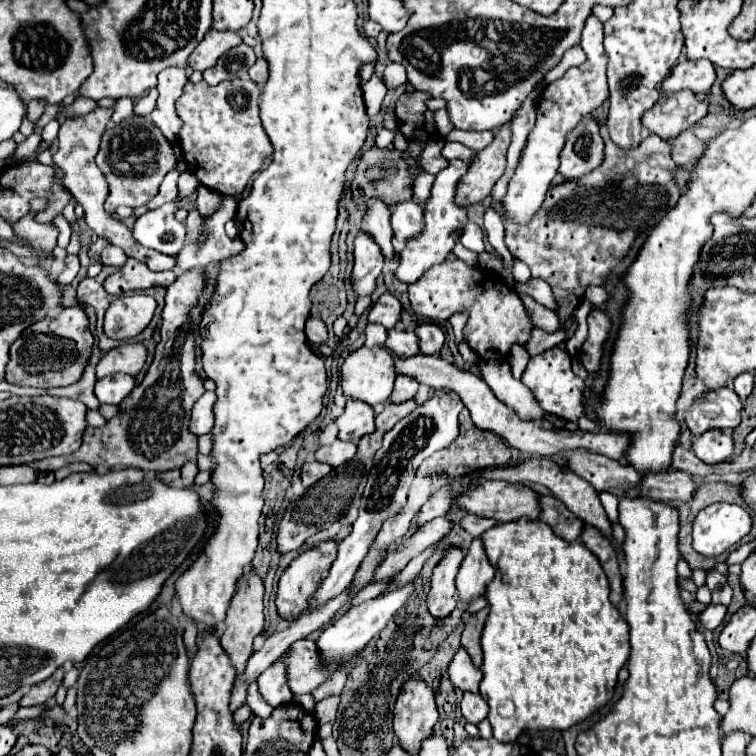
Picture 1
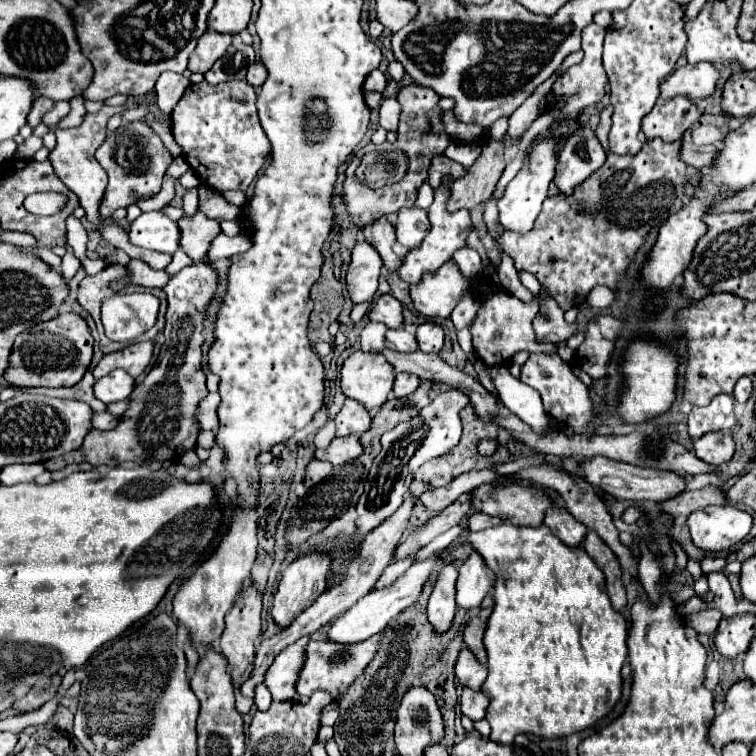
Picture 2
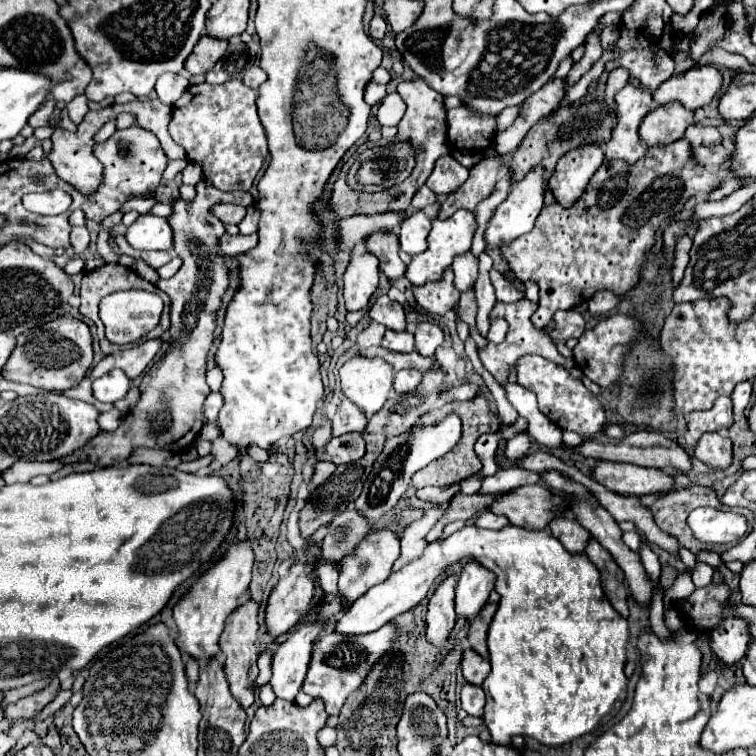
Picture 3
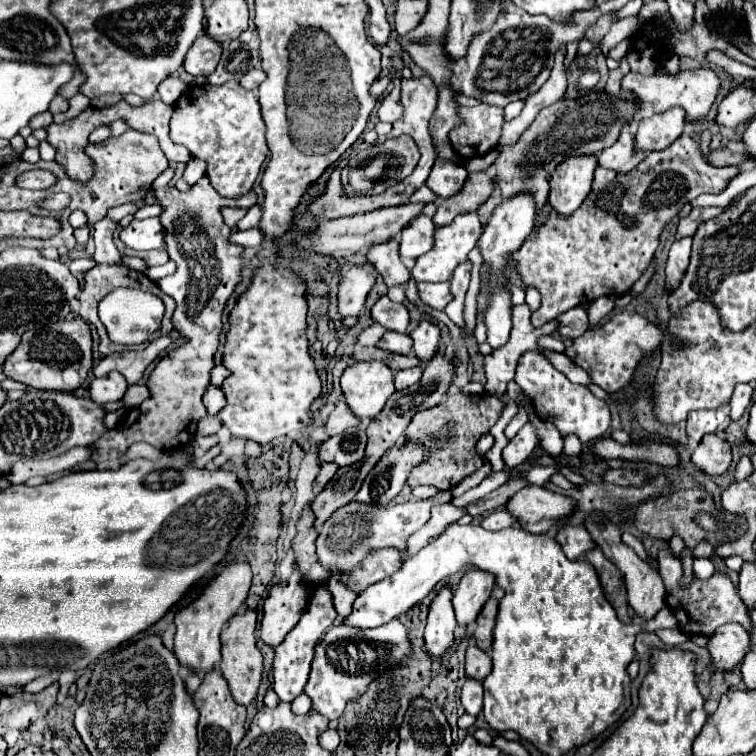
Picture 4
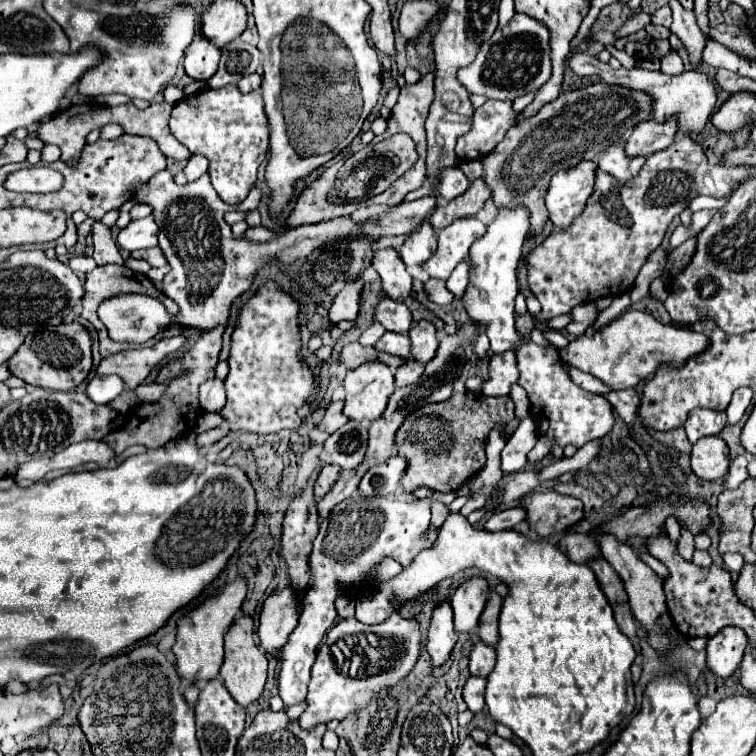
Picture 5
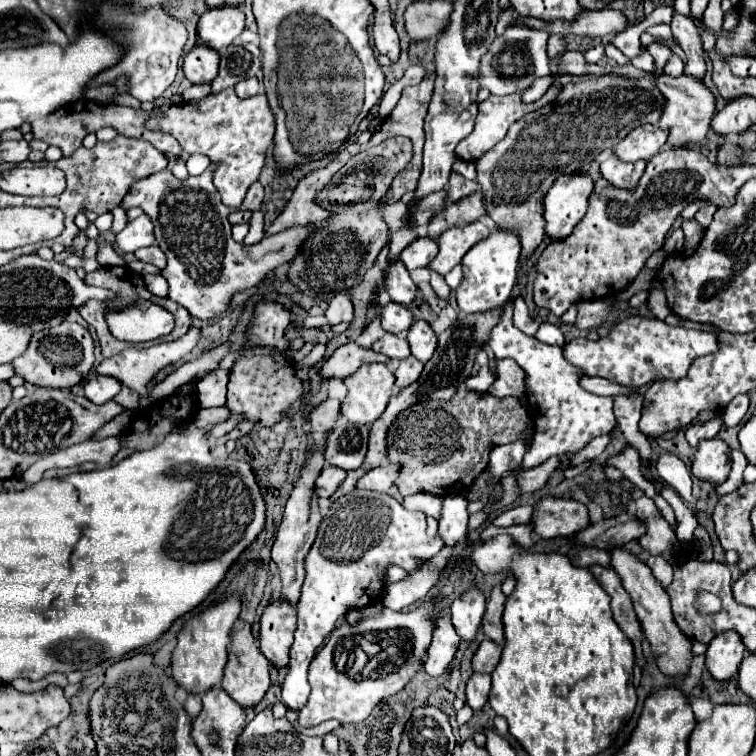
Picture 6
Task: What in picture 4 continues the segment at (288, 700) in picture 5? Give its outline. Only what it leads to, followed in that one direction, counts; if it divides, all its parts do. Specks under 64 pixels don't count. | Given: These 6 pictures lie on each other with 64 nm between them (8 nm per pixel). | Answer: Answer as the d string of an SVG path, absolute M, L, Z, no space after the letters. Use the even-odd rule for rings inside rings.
M441 491L435 497L418 502L404 502L404 504L390 504L390 506L376 506L376 504L360 504L350 502L338 508L322 526L320 536L316 538L316 554L318 562L328 572L350 572L358 566L372 550L394 546L398 548L400 556L406 558L406 540L410 534L420 530L430 518L430 509L436 504L450 503L453 499L451 491ZM320 582L312 588L308 606L306 606L300 622L296 624L296 628L276 648L274 684L272 686L274 686L274 692L278 694L278 698L282 702L292 702L296 696L300 696L304 692L304 686L306 686L308 674L310 674L310 664L312 664L312 658L314 658L314 646L324 636L324 632L332 626L334 618L336 618L336 612L332 608L332 594L330 594L328 586L324 582Z

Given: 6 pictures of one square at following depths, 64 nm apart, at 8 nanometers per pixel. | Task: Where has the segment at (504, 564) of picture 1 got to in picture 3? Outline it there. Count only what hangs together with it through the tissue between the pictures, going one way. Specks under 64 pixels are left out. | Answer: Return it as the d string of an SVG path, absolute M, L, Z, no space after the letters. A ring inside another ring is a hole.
M508 524L506 528L502 530L482 530L482 528L476 528L476 526L464 526L462 530L450 534L446 540L442 542L434 542L434 544L428 544L424 554L416 560L412 560L410 564L406 564L404 568L400 568L398 572L394 572L388 580L384 580L382 584L376 584L372 586L366 594L362 594L348 610L346 614L342 616L342 620L336 624L336 632L342 632L342 634L368 634L368 632L374 632L378 628L382 628L384 624L388 624L390 620L394 620L396 616L412 610L414 606L418 606L424 596L428 594L430 586L434 584L434 580L444 574L444 564L456 564L460 560L476 560L478 564L482 564L484 568L492 570L496 574L496 592L500 594L500 604L498 604L498 612L490 624L490 630L488 630L488 650L490 650L490 664L492 664L492 672L488 674L488 678L484 680L482 688L486 694L490 694L490 698L486 698L486 708L484 708L484 722L492 734L492 740L496 744L508 744L510 738L514 734L518 736L530 736L534 740L538 740L540 744L544 746L552 746L552 748L558 748L558 746L564 746L564 744L570 744L572 740L592 732L596 728L596 724L600 722L602 716L606 716L616 702L622 702L626 698L626 686L628 686L628 678L624 676L624 664L626 664L626 644L630 640L630 630L628 630L628 622L624 618L620 618L620 614L610 606L608 598L604 598L604 592L602 592L602 586L600 586L600 572L596 570L596 566L592 566L592 562L588 562L588 558L584 558L584 554L568 554L564 550L564 546L560 544L560 540L556 540L552 534L548 534L546 530L540 530L540 532L532 532L532 530L524 530L524 528L518 528L518 526L512 526Z

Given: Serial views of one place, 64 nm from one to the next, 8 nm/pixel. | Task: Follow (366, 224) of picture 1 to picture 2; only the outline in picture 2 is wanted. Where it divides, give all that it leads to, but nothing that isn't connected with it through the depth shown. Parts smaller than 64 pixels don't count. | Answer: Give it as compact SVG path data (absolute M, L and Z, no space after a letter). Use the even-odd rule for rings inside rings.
M376 218L372 224L364 226L362 234L364 240L380 254L384 268L388 272L396 272L402 266L402 260L392 250L396 236L394 236L394 226L388 222L388 218Z

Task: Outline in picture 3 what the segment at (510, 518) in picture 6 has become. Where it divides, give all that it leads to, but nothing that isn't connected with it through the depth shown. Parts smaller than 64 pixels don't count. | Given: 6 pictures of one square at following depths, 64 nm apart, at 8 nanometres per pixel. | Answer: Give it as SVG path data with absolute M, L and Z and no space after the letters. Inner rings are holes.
M486 510L484 514L480 514L480 516L476 518L476 522L474 522L474 524L476 524L476 526L480 526L480 528L500 530L500 528L508 526L508 524L510 524L510 520L508 520L506 516L500 516L500 514L492 514L490 510Z

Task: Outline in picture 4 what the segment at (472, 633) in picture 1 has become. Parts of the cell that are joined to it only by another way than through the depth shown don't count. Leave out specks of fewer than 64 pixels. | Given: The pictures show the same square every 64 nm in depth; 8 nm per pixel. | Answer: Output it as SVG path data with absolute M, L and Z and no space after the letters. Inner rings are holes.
M488 598L484 610L480 612L480 618L476 620L476 630L474 630L476 644L484 652L492 650L492 632L494 632L494 624L496 624L496 614L498 614L498 600Z

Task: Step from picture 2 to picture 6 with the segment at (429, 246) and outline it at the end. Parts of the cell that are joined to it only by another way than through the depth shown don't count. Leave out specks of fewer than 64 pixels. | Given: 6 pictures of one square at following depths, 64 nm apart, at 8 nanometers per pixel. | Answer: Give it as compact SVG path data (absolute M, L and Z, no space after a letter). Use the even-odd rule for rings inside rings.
M472 222L464 228L452 228L448 232L444 232L440 236L440 252L438 256L432 260L432 264L428 268L440 272L442 276L446 276L454 266L460 264L460 260L464 258L464 254L478 244L480 240L484 240L490 234L490 230L482 224L482 222Z

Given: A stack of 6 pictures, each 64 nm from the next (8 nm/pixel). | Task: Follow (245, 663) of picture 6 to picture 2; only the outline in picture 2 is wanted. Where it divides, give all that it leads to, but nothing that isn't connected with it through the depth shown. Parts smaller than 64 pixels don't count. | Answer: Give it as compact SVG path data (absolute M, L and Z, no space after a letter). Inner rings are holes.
M248 580L244 584L244 590L242 590L242 596L238 598L236 606L228 612L228 618L226 618L226 628L224 628L224 634L220 638L220 652L224 654L224 658L228 660L228 668L230 668L230 676L232 676L232 684L236 688L236 708L240 710L240 714L248 714L248 710L252 708L254 700L252 698L246 698L242 694L238 694L238 688L242 682L246 682L250 676L252 676L252 670L254 670L254 640L258 638L260 634L260 610L262 610L262 596L260 592L252 586L252 582Z

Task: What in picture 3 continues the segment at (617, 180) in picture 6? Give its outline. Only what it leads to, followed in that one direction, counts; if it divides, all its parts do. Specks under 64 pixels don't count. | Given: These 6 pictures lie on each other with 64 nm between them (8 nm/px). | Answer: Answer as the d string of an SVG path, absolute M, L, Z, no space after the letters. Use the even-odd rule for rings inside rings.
M626 84L616 94L618 124L612 132L612 140L604 146L604 162L624 160L626 164L634 164L646 154L646 148L638 138L638 126L648 114L650 102L650 92L644 92L630 84Z

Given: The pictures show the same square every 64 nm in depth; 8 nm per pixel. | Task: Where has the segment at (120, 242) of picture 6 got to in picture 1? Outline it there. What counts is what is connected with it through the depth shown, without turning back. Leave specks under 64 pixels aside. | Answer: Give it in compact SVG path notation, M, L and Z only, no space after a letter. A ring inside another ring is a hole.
M168 202L136 218L132 228L136 242L162 254L176 256L186 240L186 226L174 218L176 210L176 202Z

